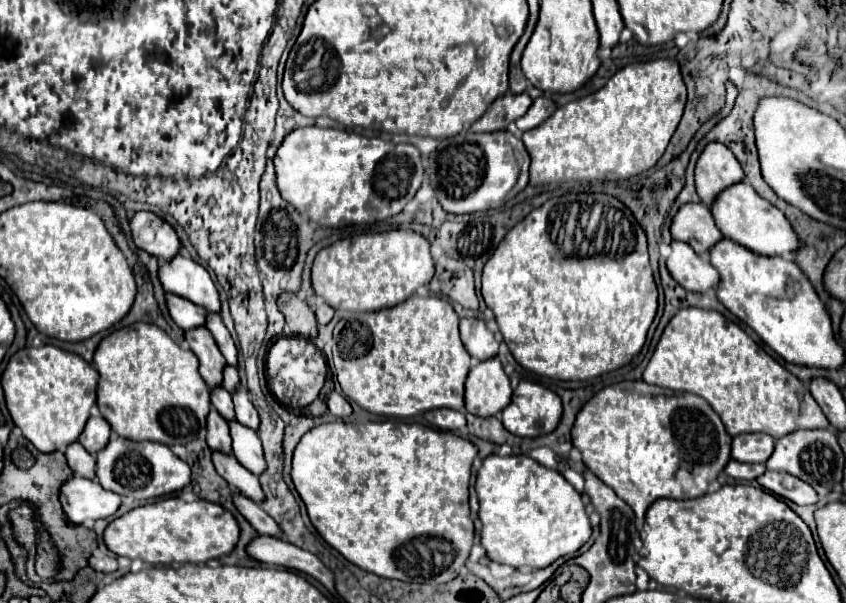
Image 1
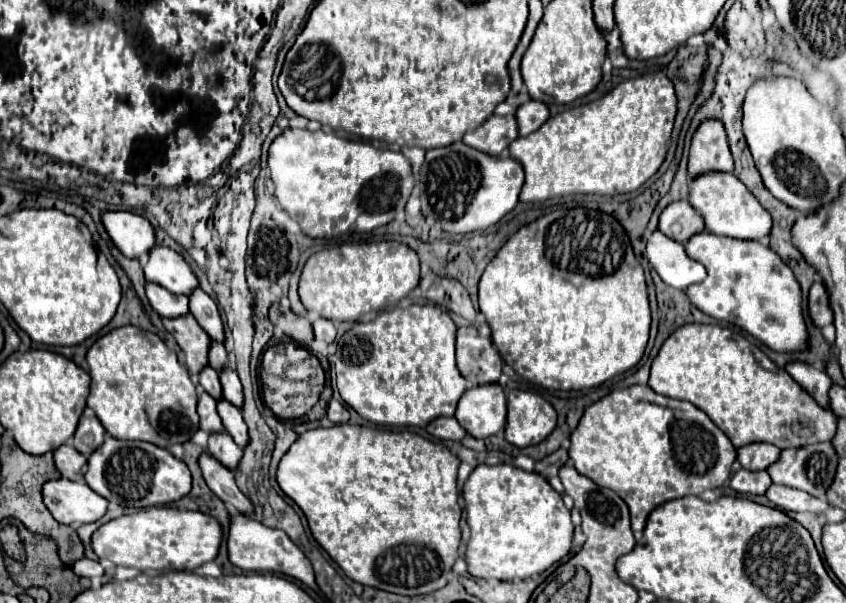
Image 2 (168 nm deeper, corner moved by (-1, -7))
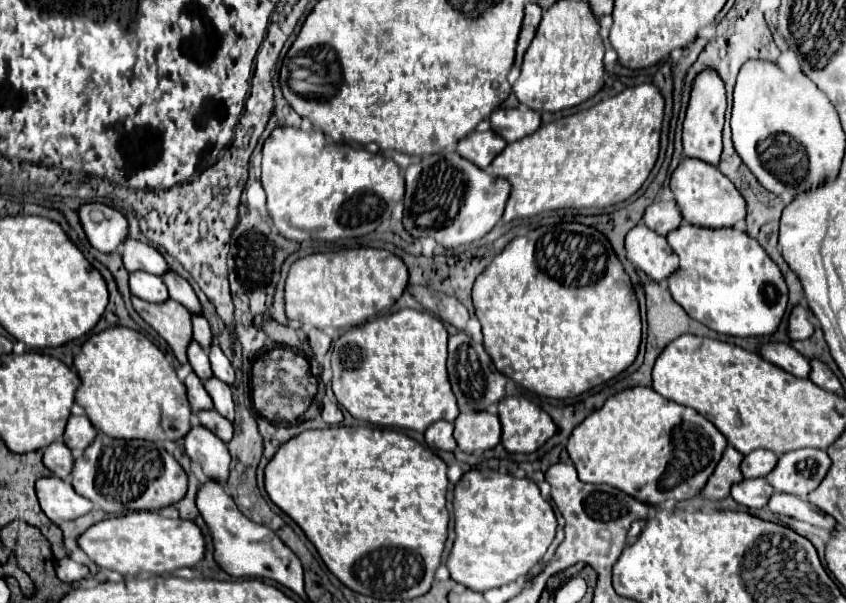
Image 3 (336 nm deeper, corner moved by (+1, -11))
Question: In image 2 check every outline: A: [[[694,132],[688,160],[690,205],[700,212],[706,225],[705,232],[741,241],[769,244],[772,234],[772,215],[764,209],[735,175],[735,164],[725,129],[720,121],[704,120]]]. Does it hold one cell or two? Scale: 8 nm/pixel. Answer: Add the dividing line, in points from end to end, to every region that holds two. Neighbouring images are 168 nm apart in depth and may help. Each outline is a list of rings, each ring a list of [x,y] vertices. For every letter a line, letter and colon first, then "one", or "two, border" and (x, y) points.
A: two, border (734, 172), (704, 172), (691, 180)

